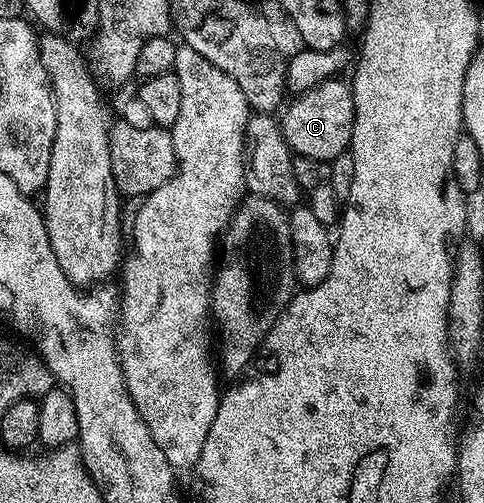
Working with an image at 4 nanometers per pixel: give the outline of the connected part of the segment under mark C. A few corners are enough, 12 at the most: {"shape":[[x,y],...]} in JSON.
{"shape":[[328,79],[283,109],[295,155],[349,151],[356,111],[347,79]]}

